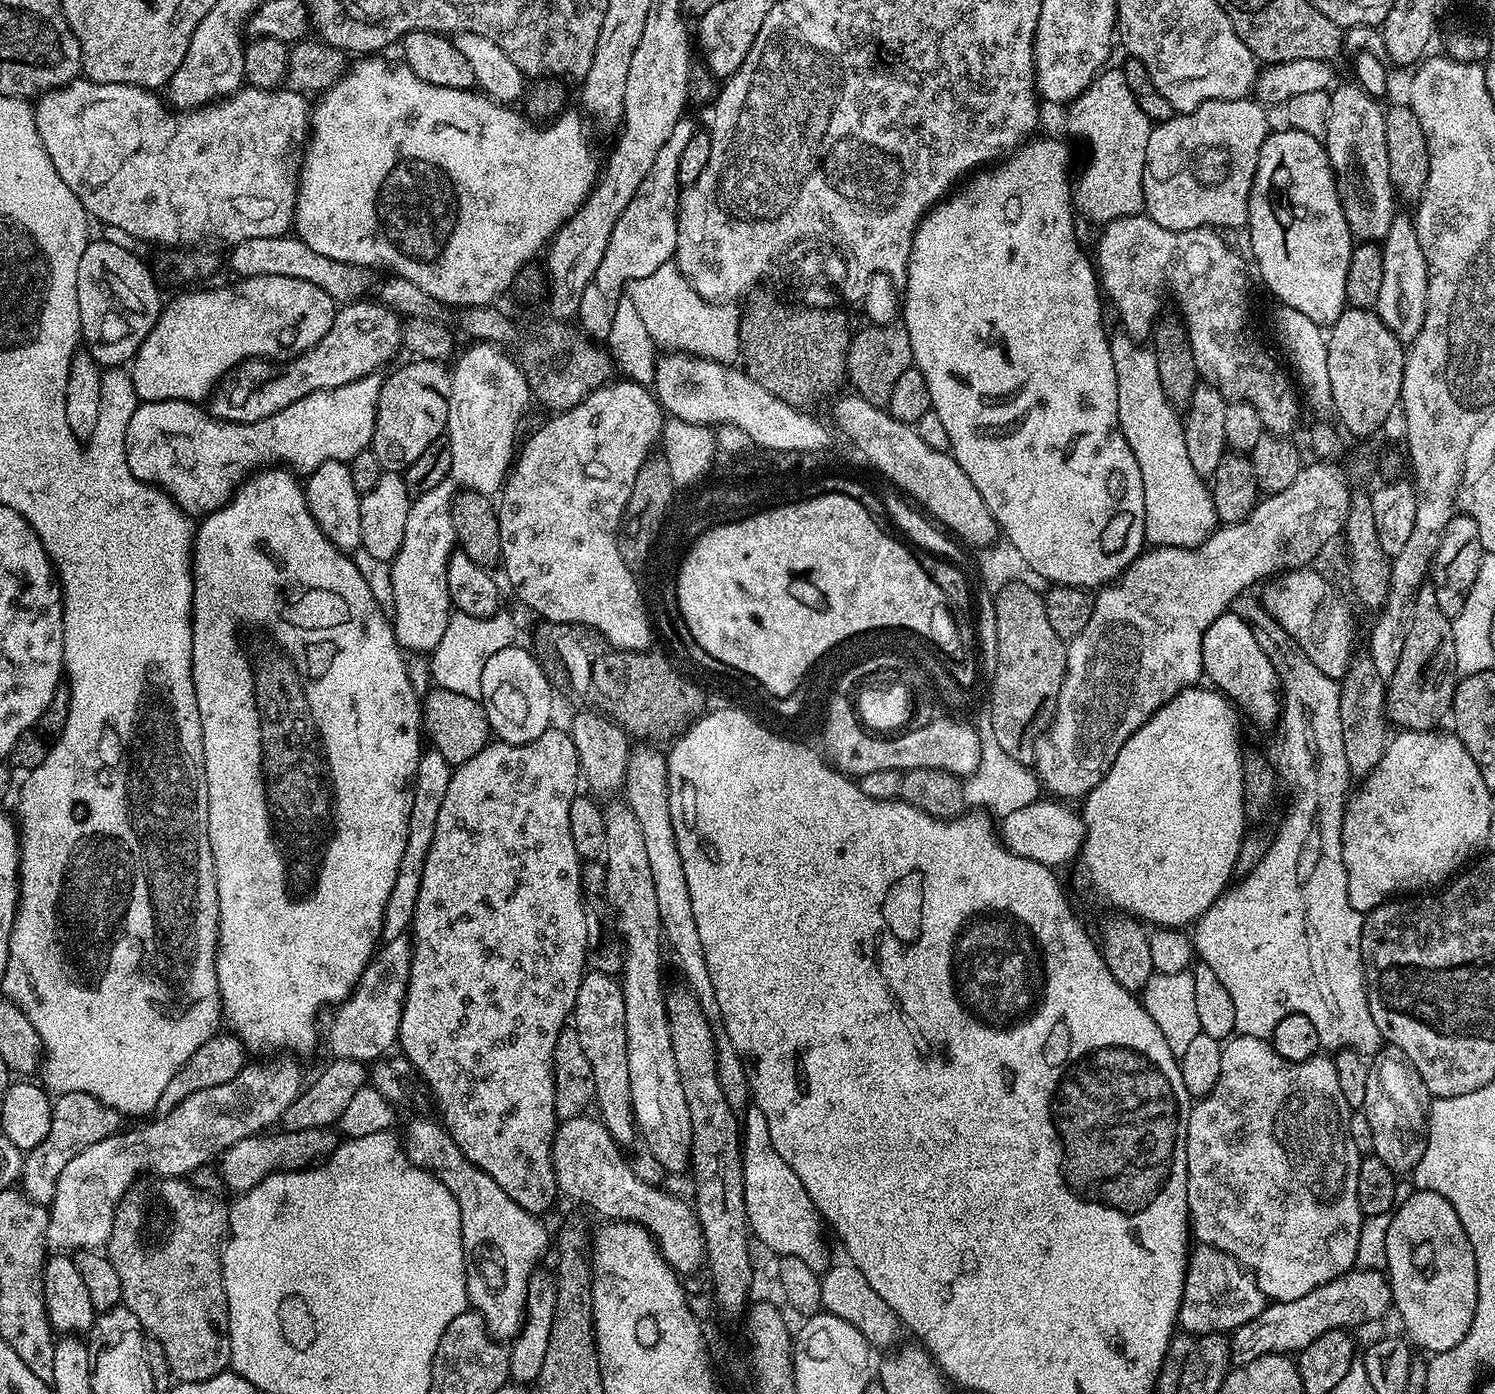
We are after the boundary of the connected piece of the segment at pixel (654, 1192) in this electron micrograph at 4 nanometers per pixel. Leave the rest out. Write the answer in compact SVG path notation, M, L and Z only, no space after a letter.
M591 1115L570 1116L559 1121L556 1137L552 1143L552 1169L556 1175L556 1186L561 1193L564 1192L572 1200L580 1204L589 1204L596 1212L601 1212L604 1218L614 1222L639 1222L656 1237L661 1252L665 1253L669 1264L677 1273L692 1272L696 1267L703 1265L706 1260L706 1241L704 1230L700 1226L695 1211L684 1200L674 1196L667 1196L662 1188L648 1184L635 1174L633 1165L620 1153L616 1145L614 1132L607 1128L600 1118L591 1120Z

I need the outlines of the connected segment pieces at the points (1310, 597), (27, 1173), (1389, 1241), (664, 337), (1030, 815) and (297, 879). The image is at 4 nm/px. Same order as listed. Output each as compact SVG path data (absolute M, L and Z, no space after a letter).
M1315 567L1293 568L1269 579L1263 585L1265 588L1260 600L1264 603L1263 611L1283 626L1286 634L1294 638L1300 651L1308 655L1310 662L1314 662L1318 670L1322 670L1327 676L1342 678L1354 660L1352 620L1338 601L1324 596L1324 590L1328 586L1326 581L1325 575Z
M81 1092L61 1093L53 1103L50 1130L42 1143L30 1150L24 1159L20 1186L29 1200L49 1205L57 1190L58 1177L66 1165L86 1146L93 1145L104 1137L115 1135L121 1129L123 1117L105 1106L92 1095Z
M1416 1190L1413 1193L1404 1205L1400 1204L1391 1213L1392 1221L1386 1232L1386 1275L1388 1285L1392 1287L1394 1312L1400 1315L1400 1320L1408 1331L1407 1339L1417 1349L1425 1348L1428 1354L1435 1354L1452 1348L1468 1333L1478 1292L1476 1263L1468 1236L1462 1230L1462 1222L1458 1222L1457 1208L1450 1206L1450 1202L1435 1191Z
M675 263L658 266L654 274L633 280L626 294L634 302L649 336L661 349L687 353L689 356L716 360L731 365L740 351L741 309L732 302L713 302L702 298L681 274Z
M1039 798L1001 819L1000 837L1005 845L1020 857L1042 862L1056 868L1070 860L1075 861L1084 844L1084 822L1081 815L1059 801Z
M272 466L267 470L257 471L243 485L242 490L237 491L224 507L218 509L217 512L208 513L199 521L198 527L195 529L194 543L195 591L192 593L192 620L194 621L192 680L196 683L198 714L202 722L202 746L204 747L202 771L206 774L206 782L208 783L206 811L210 816L210 822L208 823L210 840L207 843L212 847L212 853L214 854L216 901L218 902L218 914L220 915L220 934L218 947L215 949L216 973L218 974L218 986L220 987L220 1002L223 1011L226 1013L226 1024L233 1028L229 1029L239 1037L245 1049L252 1051L253 1048L256 1052L276 1052L279 1048L297 1048L300 1052L310 1051L316 1044L316 1015L319 1014L320 1008L326 1007L327 1004L336 1006L347 1000L359 983L360 976L369 961L372 960L378 948L378 941L384 931L384 907L390 898L390 890L394 890L394 878L398 878L399 860L406 850L408 811L412 809L412 799L416 789L416 771L422 755L422 747L420 748L420 736L422 740L422 700L419 695L416 697L416 688L412 685L414 680L410 675L409 665L406 660L400 657L402 652L397 645L396 636L392 632L391 621L386 615L385 609L384 612L380 609L381 601L370 590L366 578L358 570L355 559L347 551L337 548L330 537L318 526L318 522L308 509L301 481L298 482L295 478L297 479L291 471L280 466Z

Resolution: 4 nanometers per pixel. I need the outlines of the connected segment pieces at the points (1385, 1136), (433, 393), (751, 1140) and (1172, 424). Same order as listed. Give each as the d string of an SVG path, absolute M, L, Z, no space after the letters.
M1387 1045L1379 1049L1374 1059L1369 1065L1366 1094L1363 1096L1363 1106L1360 1110L1366 1114L1366 1120L1370 1124L1373 1155L1376 1155L1394 1173L1406 1174L1413 1171L1421 1160L1424 1111L1429 1107L1430 1097L1416 1068L1404 1059L1404 1053L1398 1051L1396 1047Z
M413 359L413 364L404 364L389 380L380 385L380 397L376 407L376 425L370 445L370 452L376 455L379 466L386 472L403 473L430 446L445 435L447 426L447 402L453 395L452 378L443 363L432 360Z
M755 1106L749 1107L742 1116L742 1155L744 1197L751 1235L755 1239L757 1236L770 1251L777 1252L777 1257L800 1258L812 1272L827 1273L830 1259L828 1248L824 1245L824 1232L820 1229L822 1217L806 1192L806 1186L802 1186L802 1178L790 1170L782 1154L778 1154L772 1145L766 1114Z
M1127 334L1113 335L1112 357L1114 358L1114 374L1118 382L1118 422L1130 450L1134 454L1134 462L1138 462L1138 470L1142 470L1142 490L1144 491L1144 538L1149 545L1165 548L1199 548L1207 536L1211 536L1218 527L1216 511L1209 485L1205 477L1194 470L1190 462L1190 454L1186 451L1186 438L1182 416L1172 407L1162 390L1162 382L1158 382L1158 366L1156 357L1151 351L1139 348L1137 341Z

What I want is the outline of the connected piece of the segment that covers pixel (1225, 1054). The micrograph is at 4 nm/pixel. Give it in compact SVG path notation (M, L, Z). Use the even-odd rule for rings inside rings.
M1233 1035L1221 1047L1221 1072L1224 1074L1224 1080L1218 1078L1217 1084L1207 1096L1199 1097L1193 1103L1190 1122L1188 1123L1188 1137L1186 1138L1186 1154L1188 1155L1188 1219L1190 1221L1190 1232L1193 1237L1196 1236L1200 1244L1209 1244L1218 1249L1227 1249L1233 1256L1240 1261L1245 1269L1255 1277L1256 1284L1259 1286L1262 1294L1269 1301L1293 1300L1302 1298L1302 1294L1310 1294L1310 1290L1320 1288L1327 1284L1329 1280L1344 1275L1356 1264L1356 1251L1358 1250L1358 1238L1362 1213L1358 1204L1358 1172L1359 1164L1362 1159L1362 1153L1348 1133L1346 1119L1351 1116L1352 1109L1345 1095L1341 1093L1339 1081L1332 1084L1333 1065L1328 1068L1328 1084L1316 1092L1316 1096L1324 1096L1324 1100L1312 1100L1312 1104L1318 1104L1318 1120L1334 1120L1334 1128L1304 1128L1304 1132L1288 1132L1288 1128L1244 1128L1244 1116L1240 1116L1240 1108L1248 1108L1244 1100L1244 1092L1248 1092L1248 1076L1272 1076L1272 1072L1252 1072L1252 1068L1272 1068L1272 1046L1267 1039L1258 1036ZM1224 1088L1232 1088L1236 1096L1228 1096L1228 1104L1224 1104ZM1244 1164L1252 1168L1252 1172L1244 1172Z

